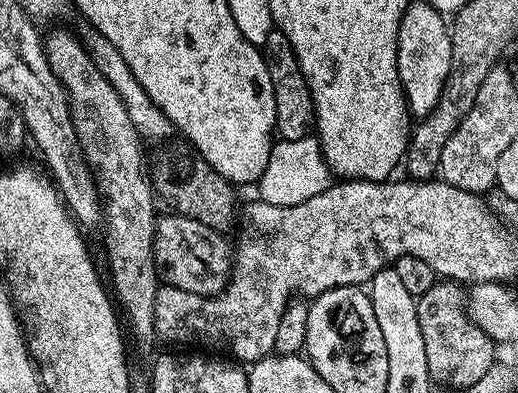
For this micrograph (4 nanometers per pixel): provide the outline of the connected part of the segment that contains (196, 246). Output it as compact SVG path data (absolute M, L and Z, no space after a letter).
M167 212L155 227L155 269L168 286L212 298L227 286L233 265L233 250L222 233L183 214Z

